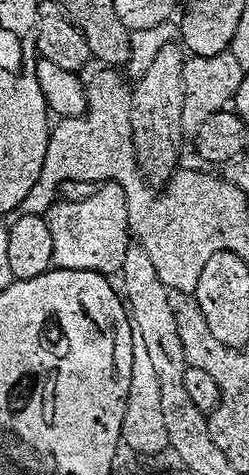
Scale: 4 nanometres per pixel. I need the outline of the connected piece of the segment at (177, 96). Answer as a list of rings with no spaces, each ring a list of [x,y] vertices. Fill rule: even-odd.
[[[179,43],[166,44],[155,55],[146,74],[142,74],[140,79],[131,85],[130,129],[133,130],[134,154],[140,164],[140,171],[156,186],[171,180],[172,173],[178,168],[176,159],[180,156],[180,132],[182,133],[184,123],[182,70],[185,59],[185,49]]]

